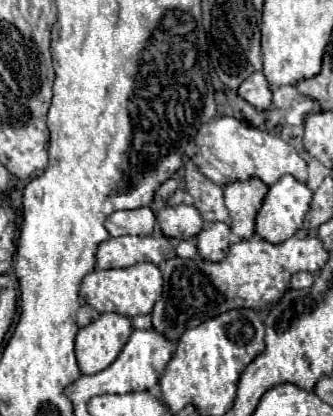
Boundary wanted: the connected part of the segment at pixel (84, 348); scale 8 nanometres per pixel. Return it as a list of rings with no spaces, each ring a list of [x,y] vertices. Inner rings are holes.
[[[102,313],[96,321],[82,327],[76,335],[76,359],[84,375],[106,369],[122,351],[132,333],[132,321],[126,315]]]

